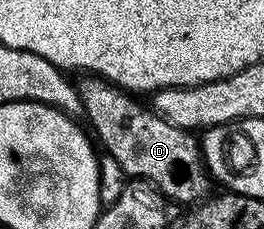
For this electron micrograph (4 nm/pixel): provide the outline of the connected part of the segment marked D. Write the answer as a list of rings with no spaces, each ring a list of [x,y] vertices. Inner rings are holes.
[[[85,74],[76,81],[77,93],[85,107],[84,119],[100,147],[126,174],[154,184],[166,201],[193,206],[210,195],[211,177],[205,167],[198,137],[158,116],[152,107],[140,104],[136,95],[109,83],[101,76]],[[93,127],[93,128],[92,128]],[[97,136],[98,137],[97,137]],[[194,136],[194,137],[193,137]]]

